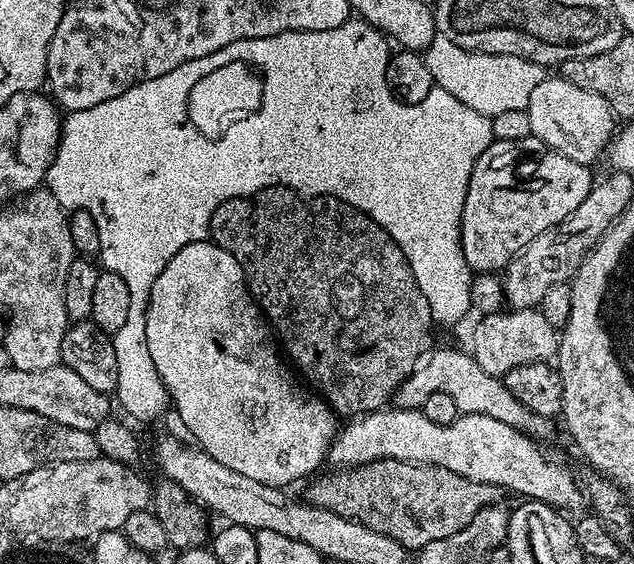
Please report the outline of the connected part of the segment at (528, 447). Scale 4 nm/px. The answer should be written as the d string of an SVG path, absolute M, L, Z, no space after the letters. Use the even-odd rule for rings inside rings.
M381 408L349 422L352 423L337 433L328 450L327 461L333 462L333 467L365 466L379 458L423 462L450 468L450 472L458 472L458 476L466 476L466 480L482 482L486 486L505 486L506 489L521 494L521 499L544 502L561 512L576 510L580 505L585 505L585 491L562 463L547 458L540 451L539 441L529 438L520 430L510 428L510 424L502 420L494 420L494 416L461 414L459 418L443 426L426 420L420 409Z

